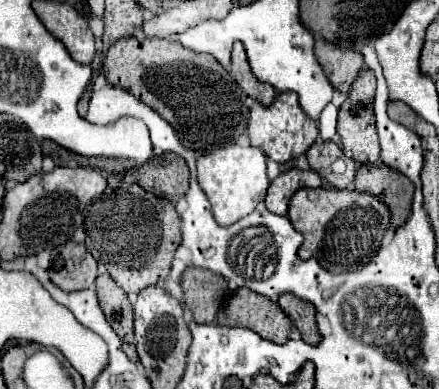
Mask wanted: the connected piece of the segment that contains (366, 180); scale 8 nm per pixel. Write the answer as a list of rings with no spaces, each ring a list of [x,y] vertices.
[[[380,164],[380,166],[360,166],[354,178],[354,188],[358,192],[374,194],[380,202],[386,202],[390,208],[390,226],[398,228],[402,226],[412,208],[412,194],[414,186],[412,182],[402,176],[400,172]]]

